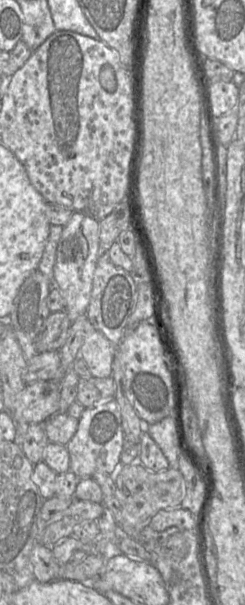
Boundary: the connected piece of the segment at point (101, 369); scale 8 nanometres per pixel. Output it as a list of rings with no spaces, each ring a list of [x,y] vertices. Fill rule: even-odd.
[[[89,322],[87,334],[79,350],[79,357],[86,363],[92,377],[111,377],[116,347],[103,333],[92,328]]]

